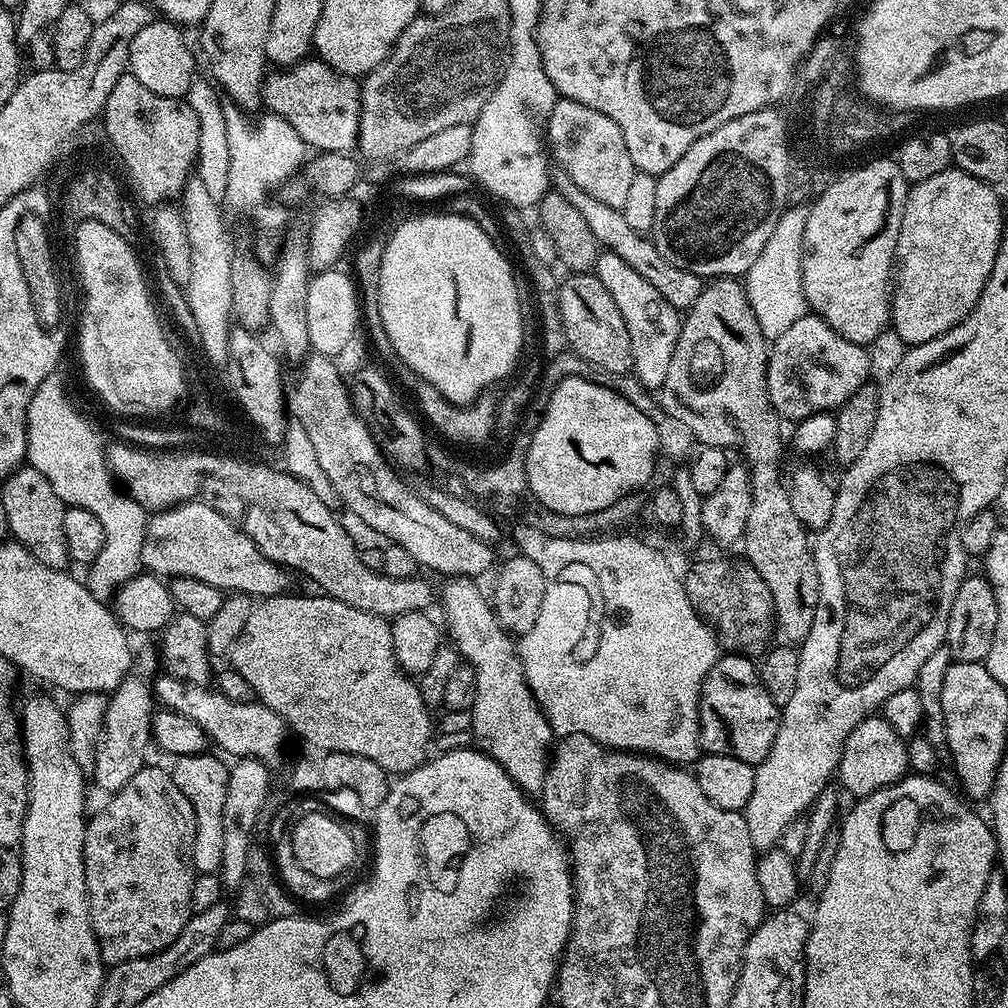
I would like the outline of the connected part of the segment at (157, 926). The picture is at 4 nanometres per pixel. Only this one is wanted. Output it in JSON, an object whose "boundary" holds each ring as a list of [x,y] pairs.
{"boundary":[[[167,767],[140,768],[122,790],[111,793],[107,800],[108,805],[93,816],[91,813],[84,826],[84,873],[88,917],[100,956],[105,965],[111,966],[161,952],[182,934],[182,926],[192,917],[192,831],[196,828],[196,819],[186,794],[174,786],[174,778]]]}

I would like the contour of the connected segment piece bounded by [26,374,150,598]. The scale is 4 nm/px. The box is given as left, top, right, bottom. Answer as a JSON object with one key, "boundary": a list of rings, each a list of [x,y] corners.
{"boundary":[[[53,374],[45,378],[42,386],[38,386],[28,407],[26,460],[34,470],[38,470],[38,474],[42,474],[42,478],[46,478],[46,482],[50,482],[50,486],[54,486],[54,494],[58,494],[58,498],[62,498],[65,505],[90,510],[90,514],[96,515],[102,522],[102,530],[106,530],[106,542],[102,546],[102,554],[98,554],[96,561],[87,569],[86,583],[94,595],[112,598],[127,580],[139,576],[142,572],[142,542],[148,529],[150,516],[136,499],[124,491],[108,469],[106,440],[96,433],[95,426],[72,405],[72,400],[58,377],[59,375]]]}

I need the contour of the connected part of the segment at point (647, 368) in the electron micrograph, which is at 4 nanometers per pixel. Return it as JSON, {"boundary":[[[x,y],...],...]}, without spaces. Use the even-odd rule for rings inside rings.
{"boundary":[[[604,250],[596,259],[594,274],[602,286],[606,286],[610,298],[622,310],[622,319],[626,322],[626,330],[630,330],[630,350],[632,351],[631,375],[638,383],[649,390],[660,390],[666,382],[669,372],[670,358],[674,355],[675,344],[678,342],[682,316],[642,274],[638,274],[618,258],[618,254]]]}

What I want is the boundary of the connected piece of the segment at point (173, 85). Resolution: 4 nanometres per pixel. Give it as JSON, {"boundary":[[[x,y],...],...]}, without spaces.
{"boundary":[[[153,18],[142,30],[138,30],[134,42],[130,42],[127,71],[146,90],[166,98],[187,97],[191,84],[197,79],[196,60],[192,57],[192,48],[184,41],[184,36],[179,27],[172,21],[163,18]]]}

